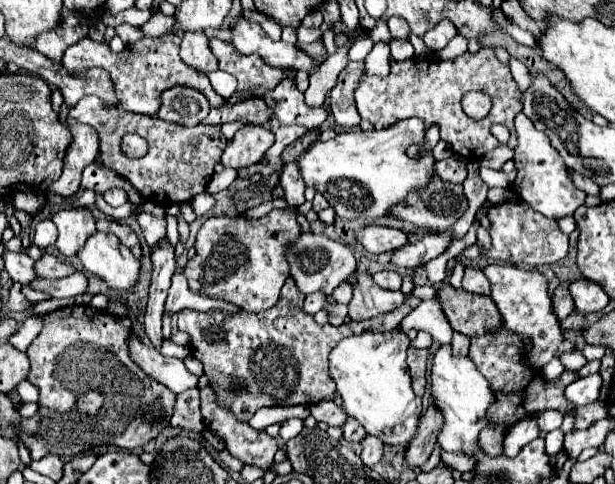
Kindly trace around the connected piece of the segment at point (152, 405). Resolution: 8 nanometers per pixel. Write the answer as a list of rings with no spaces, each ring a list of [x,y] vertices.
[[[68,305],[42,315],[42,319],[42,331],[26,351],[30,359],[26,381],[38,387],[38,413],[24,419],[24,437],[20,437],[20,441],[28,441],[32,461],[40,461],[48,453],[74,457],[100,445],[134,451],[144,447],[150,439],[156,439],[158,433],[170,425],[176,395],[158,381],[152,381],[152,377],[132,361],[128,353],[128,337],[132,335],[130,317],[120,321],[108,311],[92,309],[88,305]]]

